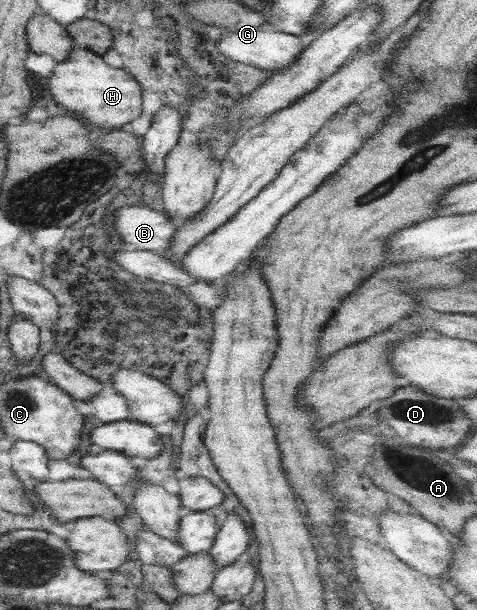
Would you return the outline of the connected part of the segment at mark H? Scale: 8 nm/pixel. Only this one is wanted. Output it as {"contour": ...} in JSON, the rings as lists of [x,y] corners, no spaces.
{"contour":[[[83,17],[66,25],[64,28],[71,37],[72,48],[69,49],[67,58],[56,63],[46,81],[53,102],[66,110],[67,114],[79,118],[86,125],[91,124],[94,130],[108,131],[127,125],[140,113],[142,96],[139,83],[134,78],[131,78],[119,65],[115,68],[107,66],[100,57],[111,46],[111,30],[95,19],[89,20]]]}

